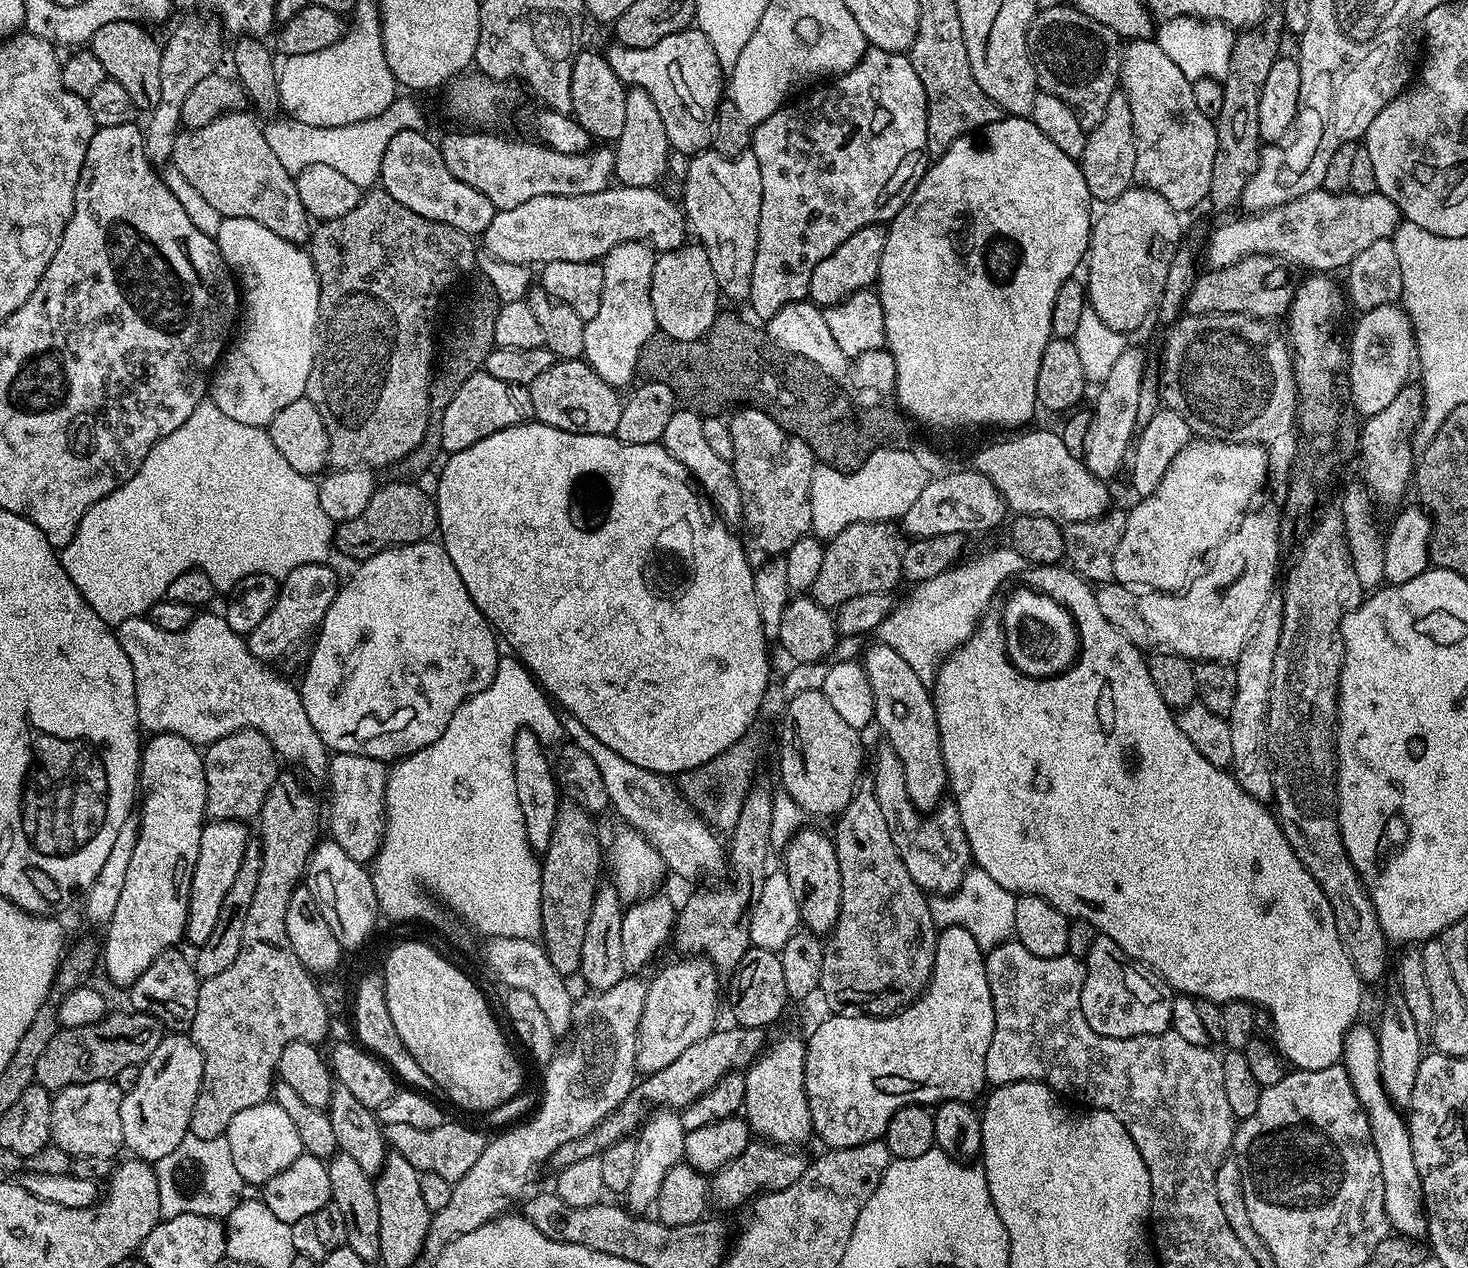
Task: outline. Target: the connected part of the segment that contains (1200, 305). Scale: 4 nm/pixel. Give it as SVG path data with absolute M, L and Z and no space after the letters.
M1247 256L1234 266L1214 268L1197 275L1188 295L1187 311L1192 314L1229 312L1261 318L1283 317L1294 295L1294 280L1288 277L1289 269L1275 256Z

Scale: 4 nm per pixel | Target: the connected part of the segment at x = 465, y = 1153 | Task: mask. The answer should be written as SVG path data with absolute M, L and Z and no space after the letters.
M399 1122L383 1125L385 1145L393 1153L399 1154L414 1166L417 1172L429 1172L438 1174L441 1178L446 1178L453 1182L462 1179L466 1170L482 1158L482 1150L486 1143L486 1136L480 1132L475 1132L472 1128L467 1128L464 1124L449 1123L445 1126L434 1126L432 1132L418 1130L418 1126L406 1126Z

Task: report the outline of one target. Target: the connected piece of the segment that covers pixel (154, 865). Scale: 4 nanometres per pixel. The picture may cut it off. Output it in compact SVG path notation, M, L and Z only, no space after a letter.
M157 732L143 745L140 753L139 791L142 803L138 808L138 842L134 842L134 854L126 869L126 883L118 897L118 906L108 919L102 948L102 972L116 984L130 986L140 977L142 970L168 948L175 948L185 939L188 921L188 895L190 878L198 862L198 846L202 842L202 830L206 823L206 774L204 757L197 745L186 738L169 732Z

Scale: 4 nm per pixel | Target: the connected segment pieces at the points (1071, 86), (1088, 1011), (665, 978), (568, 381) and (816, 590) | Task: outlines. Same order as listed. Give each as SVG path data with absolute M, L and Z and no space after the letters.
M1074 6L1041 7L1028 31L1028 51L1036 65L1039 91L1049 92L1080 113L1085 129L1102 122L1106 102L1120 88L1122 40L1110 26L1086 18Z
M1097 935L1094 946L1090 946L1090 954L1084 960L1082 986L1082 1014L1086 1022L1090 1022L1090 1030L1094 1030L1099 1036L1109 1036L1115 1040L1169 1031L1172 1027L1170 1010L1173 995L1173 989L1151 968L1129 958L1108 936Z
M676 958L656 977L648 980L646 1004L638 1022L636 1067L641 1073L657 1072L678 1058L694 1042L702 1042L717 1027L716 990L718 973L709 960Z
M583 358L557 360L554 366L550 366L550 370L538 374L538 378L534 378L534 382L527 385L527 390L533 417L539 423L554 426L558 430L610 436L616 431L618 418L622 418L621 393L602 382L602 378L598 378L596 371Z
M891 521L851 523L827 541L809 595L824 608L832 610L859 594L895 591L903 579L901 568L905 547L901 529Z

